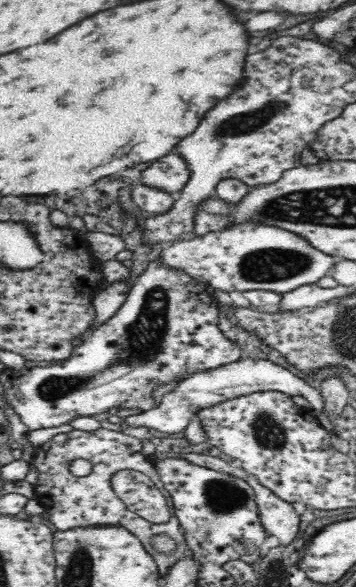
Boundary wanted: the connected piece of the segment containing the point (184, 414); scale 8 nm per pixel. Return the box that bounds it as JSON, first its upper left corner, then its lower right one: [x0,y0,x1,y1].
[121,356,324,436]

